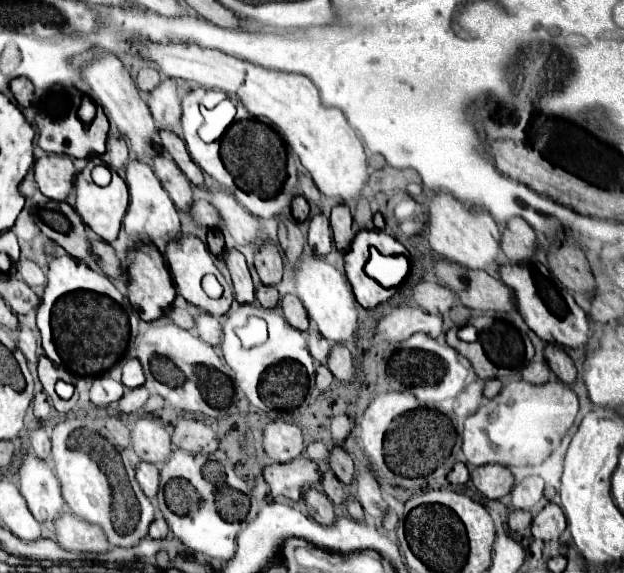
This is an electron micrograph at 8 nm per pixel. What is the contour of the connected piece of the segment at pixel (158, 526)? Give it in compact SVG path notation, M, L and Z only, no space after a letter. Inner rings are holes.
M159 518L159 520L155 520L153 524L151 524L151 528L149 528L149 536L153 538L153 540L159 540L159 538L165 538L167 536L167 524L165 524L165 520L163 518Z

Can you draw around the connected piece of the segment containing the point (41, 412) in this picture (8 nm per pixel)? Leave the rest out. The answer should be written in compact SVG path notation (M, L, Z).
M43 392L35 394L35 400L33 400L35 418L37 420L47 420L49 412L51 412L51 398L47 398L47 394L43 394Z

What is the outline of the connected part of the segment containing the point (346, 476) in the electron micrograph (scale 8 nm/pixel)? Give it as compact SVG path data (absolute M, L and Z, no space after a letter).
M339 446L331 448L329 464L331 464L335 476L337 476L343 484L351 484L351 482L353 482L353 474L355 474L353 460L351 460L351 456L349 456L343 448L339 448Z

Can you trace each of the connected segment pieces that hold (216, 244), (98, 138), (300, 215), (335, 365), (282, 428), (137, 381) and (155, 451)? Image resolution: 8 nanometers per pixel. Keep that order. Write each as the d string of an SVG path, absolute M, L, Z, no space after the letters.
M211 230L211 232L207 234L207 246L209 246L211 254L215 254L215 256L219 256L219 258L221 258L221 254L223 254L223 250L225 250L223 234L221 234L219 230Z
M67 90L63 92L49 92L47 98L37 100L37 112L45 114L45 122L37 122L39 128L39 146L45 152L55 152L55 154L69 154L75 158L89 158L89 156L101 156L105 154L105 142L107 142L107 132L109 132L109 122L103 116L103 110L97 110L95 120L85 126L79 116L77 116L77 102L81 102L77 96L71 96Z
M297 196L293 200L293 218L297 222L305 222L309 218L309 204L307 204L307 200L303 196Z
M335 344L327 362L327 368L331 370L331 374L341 382L341 384L349 384L355 378L355 368L353 368L353 356L345 346Z
M271 422L263 430L263 450L275 462L289 462L305 452L301 428L287 422Z
M127 358L123 364L123 384L127 388L139 388L145 384L145 376L141 364L135 358Z
M139 418L131 428L131 440L137 456L143 462L167 462L167 458L173 454L171 434L157 420Z

